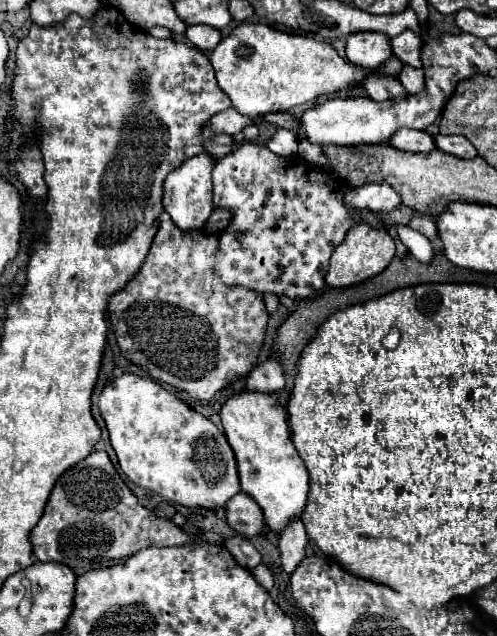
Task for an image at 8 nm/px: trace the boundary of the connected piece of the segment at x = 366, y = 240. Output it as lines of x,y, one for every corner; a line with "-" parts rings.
358,222
356,226
352,226
352,230
348,230
344,242
334,250
330,258
330,268
326,274
326,284
334,288
342,288
342,286
364,282
366,278
380,274
394,258
394,252
396,252
396,244
394,244
394,238
386,232
386,228
372,230
368,222

